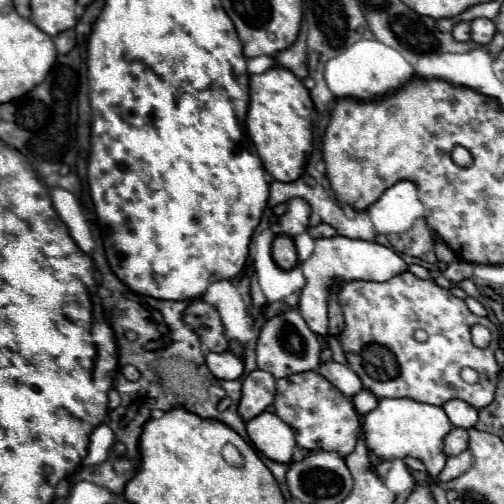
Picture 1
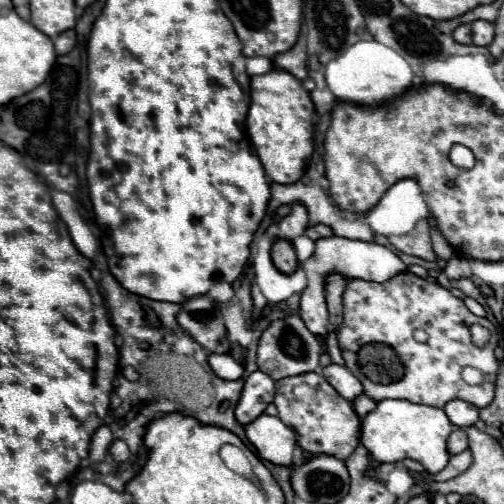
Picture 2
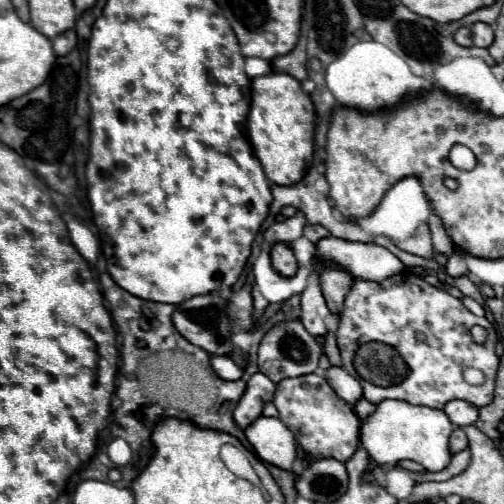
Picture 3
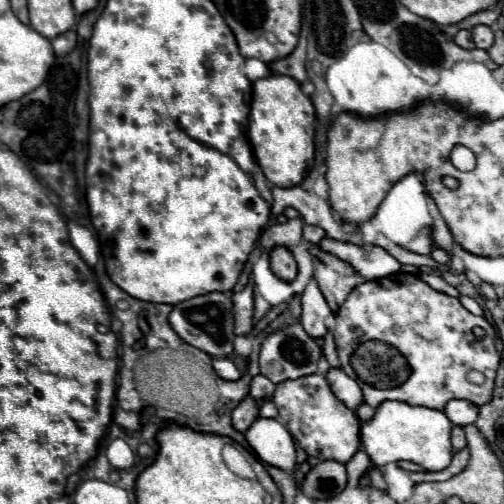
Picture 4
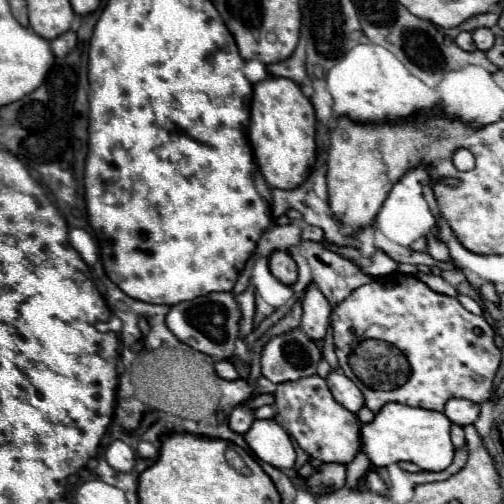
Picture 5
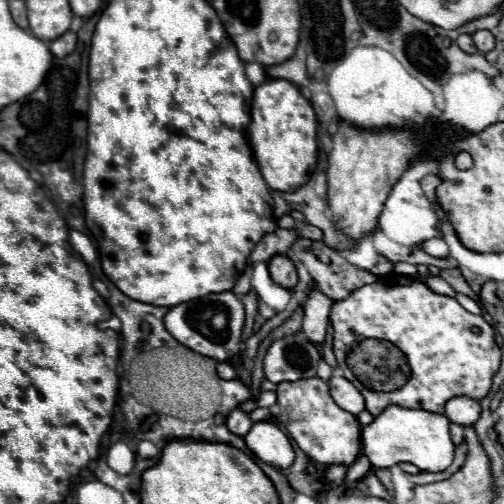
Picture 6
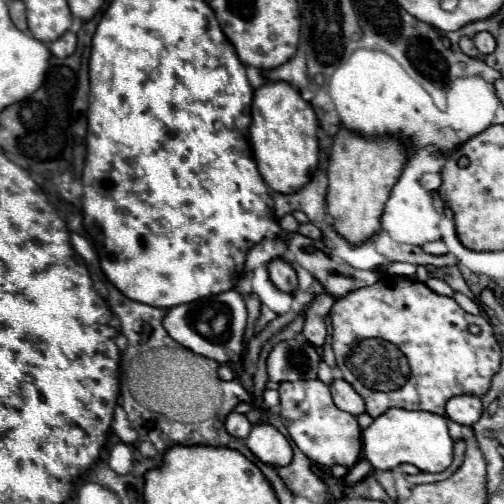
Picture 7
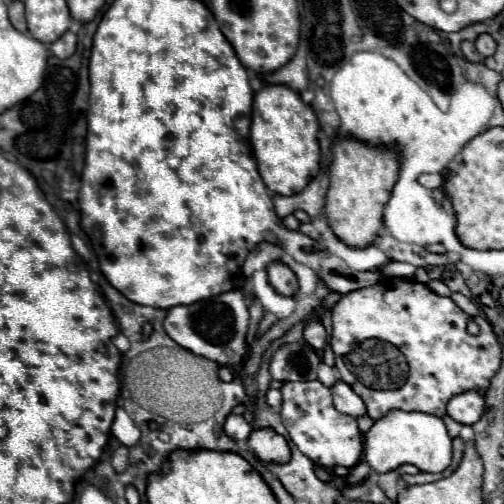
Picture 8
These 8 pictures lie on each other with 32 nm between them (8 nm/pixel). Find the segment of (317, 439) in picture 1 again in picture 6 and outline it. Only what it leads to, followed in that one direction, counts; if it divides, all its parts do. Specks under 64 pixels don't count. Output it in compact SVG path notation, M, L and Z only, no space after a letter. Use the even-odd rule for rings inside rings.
M320 378L280 382L278 384L278 406L282 408L280 422L286 426L298 448L314 462L322 466L344 464L350 466L360 456L360 424L356 416L336 406L330 396L328 384Z

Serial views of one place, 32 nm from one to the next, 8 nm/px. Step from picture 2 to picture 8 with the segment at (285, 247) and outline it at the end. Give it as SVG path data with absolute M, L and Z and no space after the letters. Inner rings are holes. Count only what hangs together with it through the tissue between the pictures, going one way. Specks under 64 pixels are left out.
M272 262L268 268L268 282L272 284L272 288L282 294L282 296L294 296L298 292L298 280L294 276L294 272L284 266L282 262Z

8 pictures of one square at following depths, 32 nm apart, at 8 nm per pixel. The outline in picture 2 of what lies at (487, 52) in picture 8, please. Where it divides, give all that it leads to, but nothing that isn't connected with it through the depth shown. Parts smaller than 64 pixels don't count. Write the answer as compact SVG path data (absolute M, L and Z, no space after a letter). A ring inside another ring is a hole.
M476 20L472 24L472 42L476 46L488 46L494 40L494 26L484 20Z

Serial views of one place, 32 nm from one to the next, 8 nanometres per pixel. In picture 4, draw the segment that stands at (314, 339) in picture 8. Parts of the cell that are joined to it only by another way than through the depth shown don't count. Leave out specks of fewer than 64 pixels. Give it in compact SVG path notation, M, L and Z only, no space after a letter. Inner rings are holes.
M314 280L308 282L302 292L302 318L300 324L312 338L322 338L326 334L326 318L332 314L328 302L324 300L318 284Z

